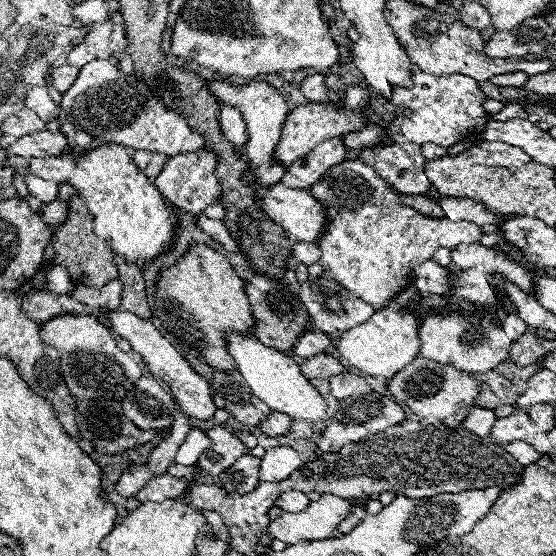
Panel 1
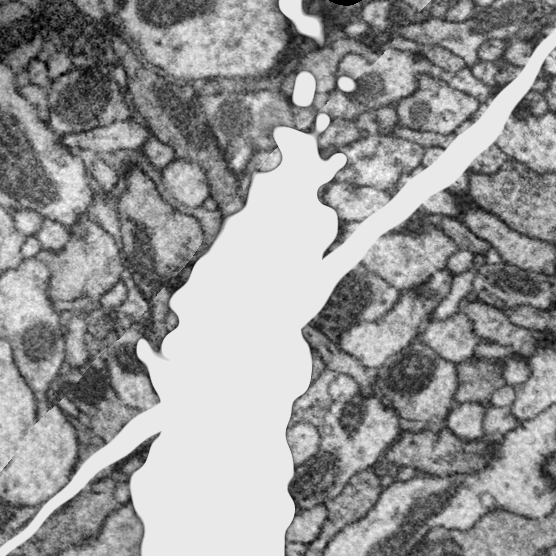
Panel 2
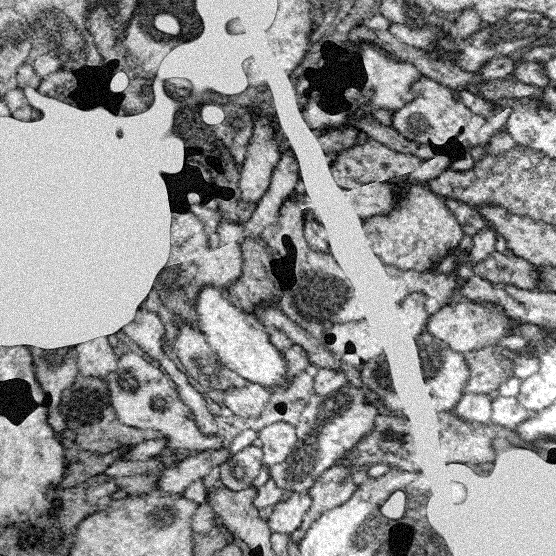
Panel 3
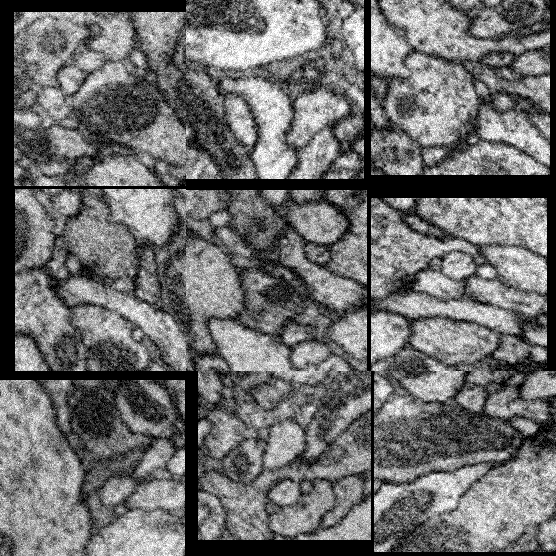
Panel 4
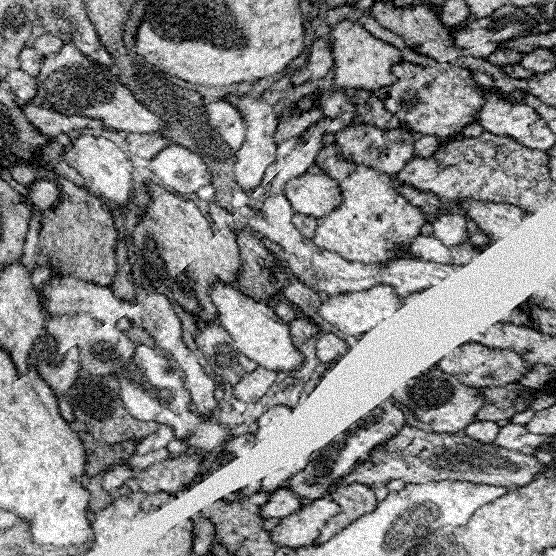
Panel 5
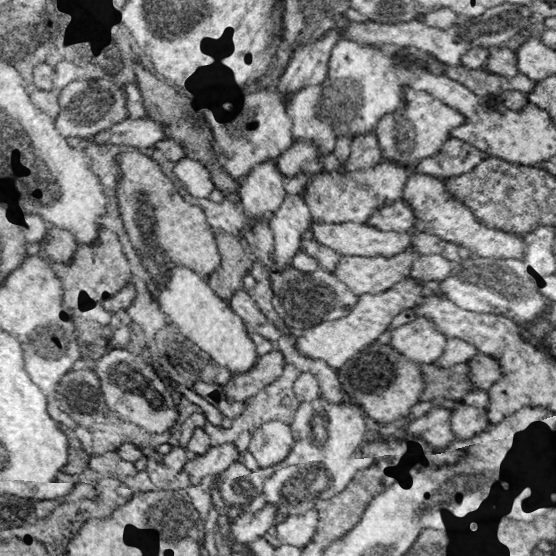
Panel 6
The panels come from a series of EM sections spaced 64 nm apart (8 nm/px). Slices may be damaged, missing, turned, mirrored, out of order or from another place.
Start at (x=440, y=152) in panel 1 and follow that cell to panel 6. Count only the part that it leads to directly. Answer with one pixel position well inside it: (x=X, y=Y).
(x=437, y=215)

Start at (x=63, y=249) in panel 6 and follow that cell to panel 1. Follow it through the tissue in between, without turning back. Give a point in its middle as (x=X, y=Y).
(x=55, y=212)

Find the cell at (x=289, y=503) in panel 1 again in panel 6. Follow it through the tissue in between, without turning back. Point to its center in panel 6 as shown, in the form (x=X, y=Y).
(x=252, y=527)

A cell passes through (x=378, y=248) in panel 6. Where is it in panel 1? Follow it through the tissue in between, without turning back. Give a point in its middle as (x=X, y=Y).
(x=295, y=211)

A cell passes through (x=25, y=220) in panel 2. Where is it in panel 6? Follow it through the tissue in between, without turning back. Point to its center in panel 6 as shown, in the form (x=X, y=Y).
(x=34, y=228)

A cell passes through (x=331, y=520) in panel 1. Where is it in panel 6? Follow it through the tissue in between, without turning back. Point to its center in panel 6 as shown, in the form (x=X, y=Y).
(x=298, y=530)

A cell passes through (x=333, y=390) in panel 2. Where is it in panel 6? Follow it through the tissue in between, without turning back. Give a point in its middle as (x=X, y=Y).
(x=306, y=387)

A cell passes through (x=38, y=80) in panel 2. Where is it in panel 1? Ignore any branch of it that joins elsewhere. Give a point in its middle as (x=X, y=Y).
(x=63, y=77)

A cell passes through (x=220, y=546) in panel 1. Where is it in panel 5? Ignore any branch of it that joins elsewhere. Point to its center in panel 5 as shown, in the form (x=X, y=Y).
(x=206, y=536)

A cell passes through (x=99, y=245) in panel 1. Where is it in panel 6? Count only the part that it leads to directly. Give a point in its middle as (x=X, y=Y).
(x=99, y=269)

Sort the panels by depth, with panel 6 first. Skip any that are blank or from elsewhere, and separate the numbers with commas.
6, 2, 3, 5, 4, 1

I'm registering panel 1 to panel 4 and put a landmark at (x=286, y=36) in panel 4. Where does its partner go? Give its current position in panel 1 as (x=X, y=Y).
(x=292, y=51)

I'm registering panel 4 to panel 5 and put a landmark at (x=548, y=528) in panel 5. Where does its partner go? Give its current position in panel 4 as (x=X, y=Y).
(x=541, y=504)

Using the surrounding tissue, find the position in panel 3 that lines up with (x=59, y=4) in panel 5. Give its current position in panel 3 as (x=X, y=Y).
(x=59, y=19)

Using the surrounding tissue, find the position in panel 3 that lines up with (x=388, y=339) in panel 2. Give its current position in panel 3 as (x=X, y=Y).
(x=369, y=339)

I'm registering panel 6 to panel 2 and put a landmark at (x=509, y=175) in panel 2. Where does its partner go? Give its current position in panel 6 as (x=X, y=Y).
(x=482, y=170)

